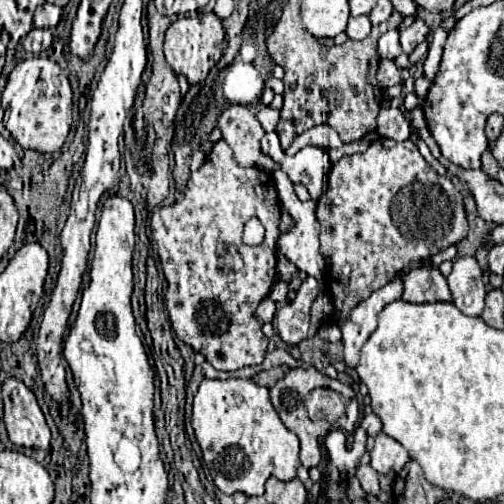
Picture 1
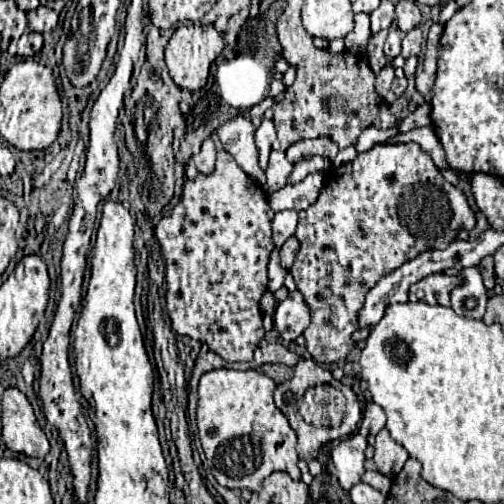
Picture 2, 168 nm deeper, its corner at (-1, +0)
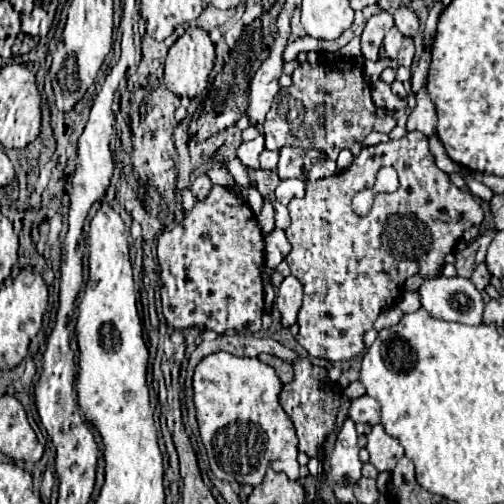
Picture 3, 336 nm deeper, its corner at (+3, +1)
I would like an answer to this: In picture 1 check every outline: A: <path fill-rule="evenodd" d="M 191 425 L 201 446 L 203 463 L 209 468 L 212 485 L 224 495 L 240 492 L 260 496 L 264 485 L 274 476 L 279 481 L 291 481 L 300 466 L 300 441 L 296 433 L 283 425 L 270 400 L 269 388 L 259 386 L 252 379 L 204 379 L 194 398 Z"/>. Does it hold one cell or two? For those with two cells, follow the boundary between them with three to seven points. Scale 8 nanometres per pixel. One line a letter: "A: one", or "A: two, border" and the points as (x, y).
A: one

